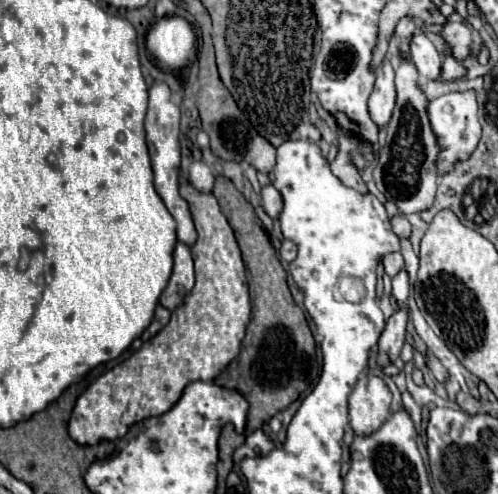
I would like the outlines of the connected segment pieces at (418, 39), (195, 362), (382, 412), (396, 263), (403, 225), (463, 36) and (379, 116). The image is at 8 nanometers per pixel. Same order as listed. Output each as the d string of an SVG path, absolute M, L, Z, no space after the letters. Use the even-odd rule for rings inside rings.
M417 29L411 37L411 61L421 75L427 79L437 79L441 71L441 55L437 47Z
M189 183L181 185L179 193L189 203L193 223L199 235L197 243L191 247L197 281L191 293L185 295L185 303L171 313L171 321L153 339L143 343L143 347L137 353L133 353L129 359L125 359L121 365L113 367L105 375L101 375L79 395L73 413L69 417L69 435L73 441L81 445L95 445L103 439L119 439L135 421L169 411L169 407L173 407L173 403L181 397L189 381L215 379L229 365L229 361L233 361L239 355L241 341L245 337L245 327L251 317L249 289L245 285L247 275L245 275L245 265L241 259L239 245L235 241L229 221L219 211L219 203L211 193L201 193Z
M373 373L363 375L349 395L349 423L357 435L369 435L391 413L391 391Z
M393 253L393 255L385 255L383 257L383 267L385 267L385 273L389 277L395 277L397 271L403 267L403 255L401 253Z
M395 215L391 219L391 225L393 225L393 231L399 235L399 237L409 237L411 235L411 225L409 221L403 217L403 215Z
M447 21L441 29L441 37L453 47L453 55L457 55L457 59L465 59L469 55L471 49L471 33L469 27L463 23L453 23Z
M385 59L379 69L377 69L377 77L375 77L375 87L369 99L369 113L373 117L373 121L381 127L391 119L393 107L395 107L395 71L389 63L389 59Z

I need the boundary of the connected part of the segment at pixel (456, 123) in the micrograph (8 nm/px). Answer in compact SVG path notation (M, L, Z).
M465 91L465 93L447 93L443 97L437 97L433 101L429 101L427 105L427 115L431 121L431 129L437 137L437 145L439 145L439 155L437 155L437 171L449 173L453 171L455 163L459 161L467 161L481 137L481 127L477 121L477 99L473 91Z

